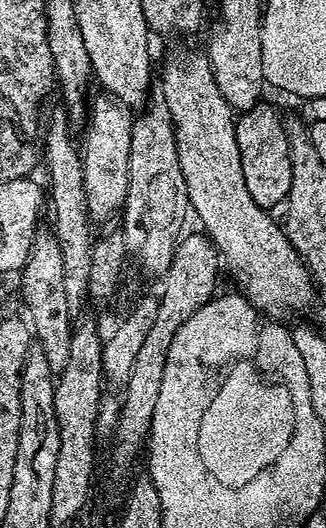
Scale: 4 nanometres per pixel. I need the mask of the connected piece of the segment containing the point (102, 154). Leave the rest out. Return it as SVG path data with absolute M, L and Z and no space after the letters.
M100 94L100 99L92 98L85 120L81 154L83 156L83 184L87 214L92 220L118 216L129 189L129 141L133 115L118 99Z

